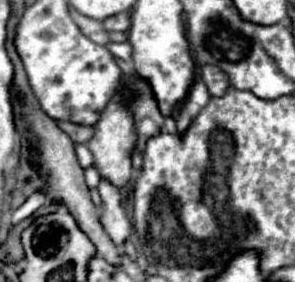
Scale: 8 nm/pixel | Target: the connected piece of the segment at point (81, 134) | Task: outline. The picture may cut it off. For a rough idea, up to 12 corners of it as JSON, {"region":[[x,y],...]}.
{"region":[[68,120],[58,126],[76,142],[86,144],[94,136],[92,126]]}

